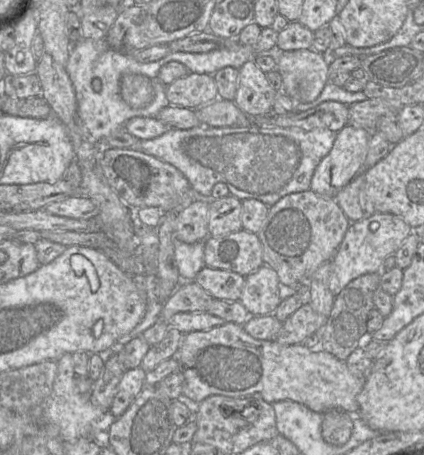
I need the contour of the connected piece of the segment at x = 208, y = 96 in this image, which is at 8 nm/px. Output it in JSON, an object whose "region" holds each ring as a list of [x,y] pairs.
{"region":[[[190,73],[168,85],[166,97],[170,105],[197,109],[218,99],[213,75]]]}

